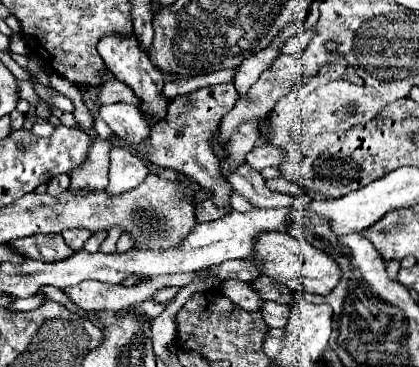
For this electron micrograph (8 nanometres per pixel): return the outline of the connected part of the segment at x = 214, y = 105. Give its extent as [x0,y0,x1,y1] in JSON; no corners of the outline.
[135,82,239,212]

